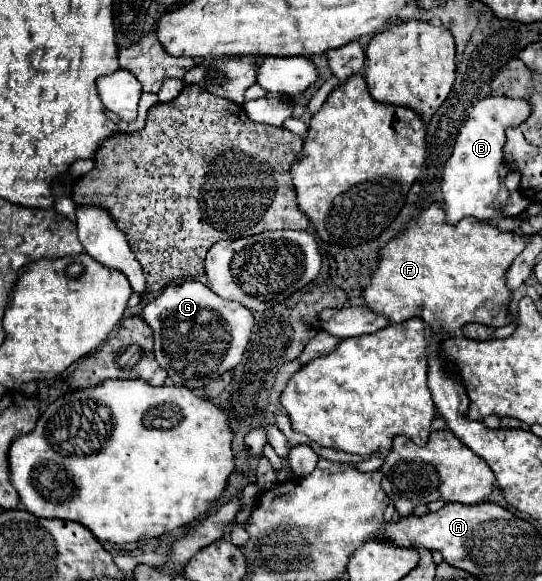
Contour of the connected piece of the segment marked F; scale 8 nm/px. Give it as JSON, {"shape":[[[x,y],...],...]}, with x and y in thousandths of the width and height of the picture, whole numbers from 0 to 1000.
{"shape":[[[797,351],[775,363],[771,373],[749,384],[749,391],[720,411],[697,432],[697,460],[683,473],[683,491],[668,501],[672,525],[708,542],[720,556],[742,556],[760,546],[779,546],[801,573],[841,577],[863,556],[886,556],[900,563],[934,559],[934,532],[945,518],[945,501],[934,494],[930,473],[945,456],[952,439],[970,422],[959,401],[923,398],[904,384],[878,384],[871,377],[852,377],[838,391],[819,380],[819,361],[810,351]]]}

